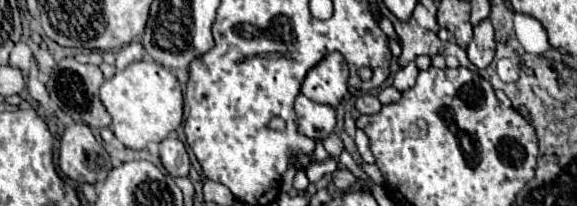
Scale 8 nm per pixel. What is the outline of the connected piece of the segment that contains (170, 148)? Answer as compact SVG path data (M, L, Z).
M166 138L160 142L160 160L170 176L188 176L190 160L178 138Z

